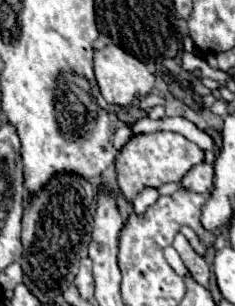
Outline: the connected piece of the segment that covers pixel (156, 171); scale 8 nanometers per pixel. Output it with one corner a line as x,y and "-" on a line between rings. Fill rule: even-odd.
174,132
138,134
130,138
130,142
120,150
116,158
118,186
128,200
134,200
136,194
146,186
160,188
166,182
180,182
184,174
200,162
204,162
204,152
194,142
186,140
182,134
174,134

